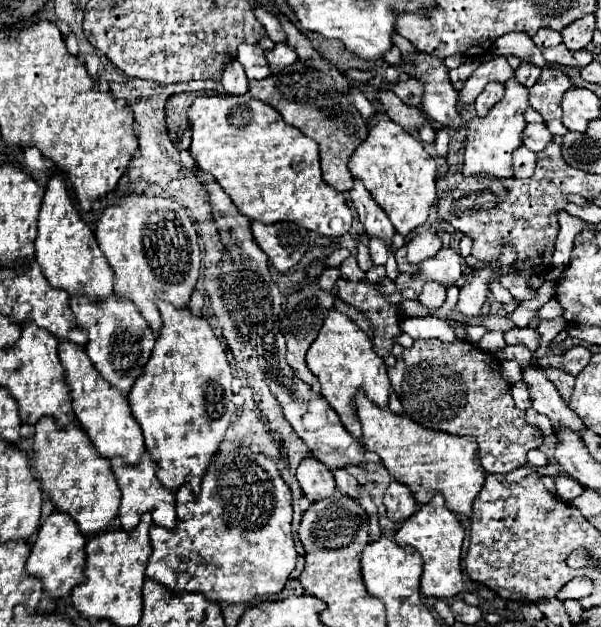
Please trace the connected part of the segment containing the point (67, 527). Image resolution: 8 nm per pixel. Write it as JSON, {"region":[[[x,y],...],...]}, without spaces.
{"region":[[[53,511],[47,521],[39,527],[37,539],[31,547],[31,555],[27,559],[25,571],[33,577],[37,577],[43,583],[43,593],[53,595],[59,599],[61,595],[67,595],[79,581],[83,581],[83,567],[85,567],[85,535],[79,533],[75,521],[71,517],[65,517],[65,513]]]}

